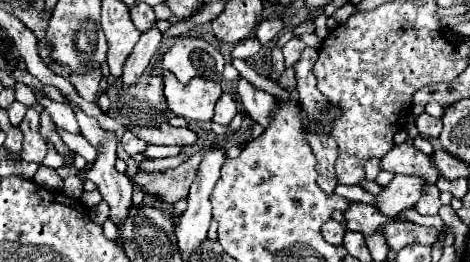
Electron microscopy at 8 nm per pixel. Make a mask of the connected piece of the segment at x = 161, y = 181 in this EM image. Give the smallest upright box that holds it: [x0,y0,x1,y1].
[130,148,212,205]

